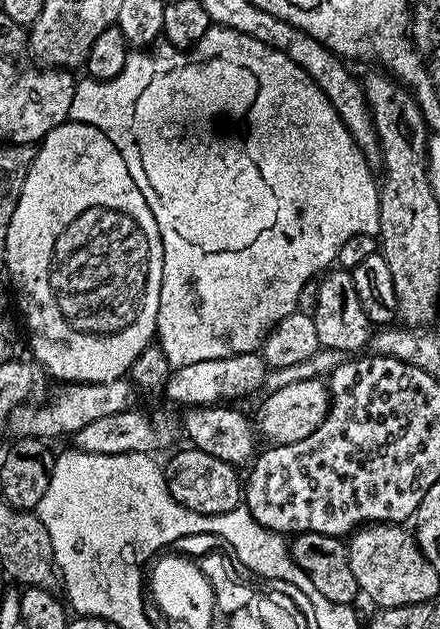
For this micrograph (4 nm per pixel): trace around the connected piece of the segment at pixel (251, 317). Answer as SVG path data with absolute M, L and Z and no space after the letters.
M210 25L207 29L207 33L203 33L203 37L199 37L199 41L194 43L189 50L169 49L166 50L166 55L161 51L157 51L153 56L149 56L147 52L149 51L145 49L130 50L128 57L125 59L123 69L114 79L99 80L88 77L82 78L83 81L80 80L75 89L71 119L74 123L86 123L92 127L98 127L115 145L115 149L119 149L123 161L127 161L127 173L131 173L131 181L135 181L135 185L139 185L139 193L143 193L143 197L155 217L155 225L159 225L159 237L163 241L163 285L159 289L159 317L157 318L157 333L155 339L163 349L163 353L167 357L170 368L183 369L187 365L195 365L199 361L226 359L228 355L248 355L256 352L258 348L260 348L265 336L277 326L279 321L283 321L283 317L287 317L298 310L300 303L297 302L300 301L301 294L305 291L305 286L307 286L309 282L312 284L318 276L328 272L330 268L337 263L337 254L340 249L343 248L343 243L347 241L349 237L355 237L356 234L369 234L374 236L378 234L381 226L381 218L379 217L379 205L381 204L379 198L379 183L370 168L369 162L365 160L365 154L355 145L355 141L349 135L349 130L343 125L339 113L335 113L335 109L331 105L329 98L318 89L313 78L311 78L303 68L299 65L295 65L295 61L291 61L282 51L278 51L277 48L268 47L263 41L259 41L250 35L233 31L230 27Z

